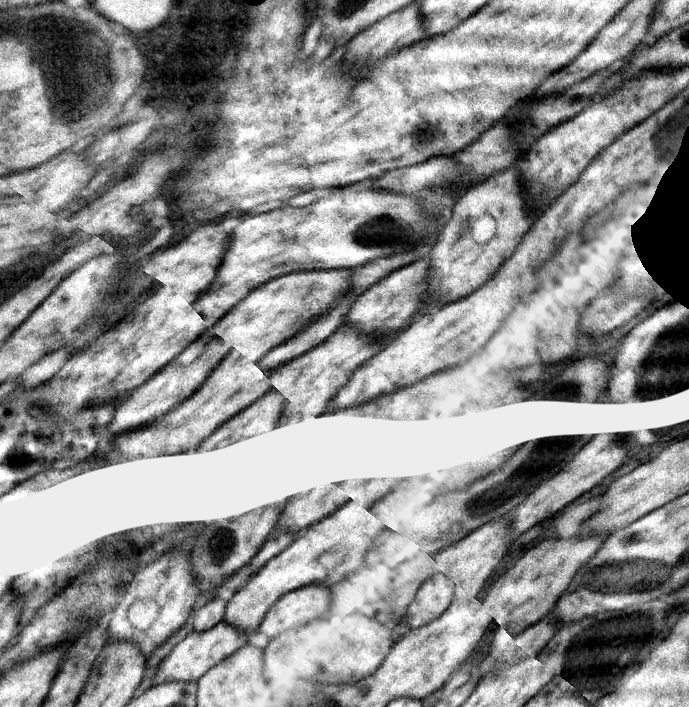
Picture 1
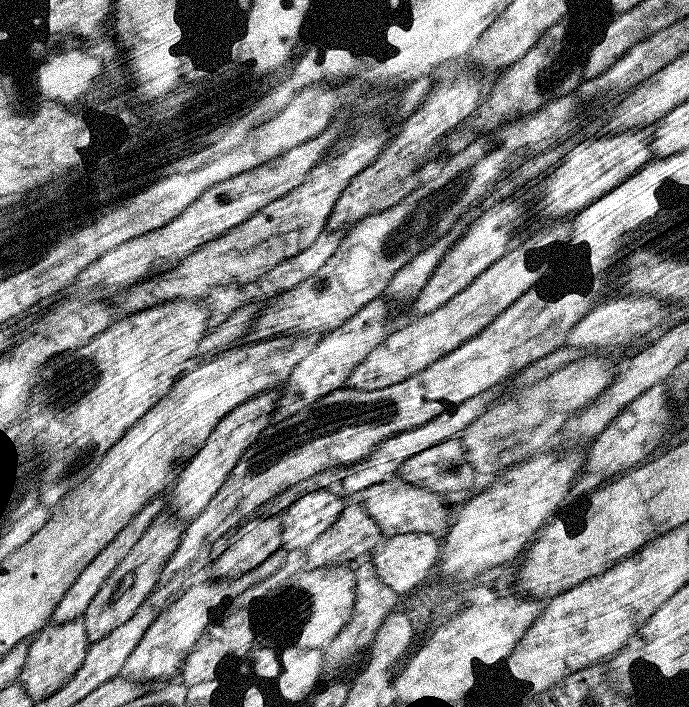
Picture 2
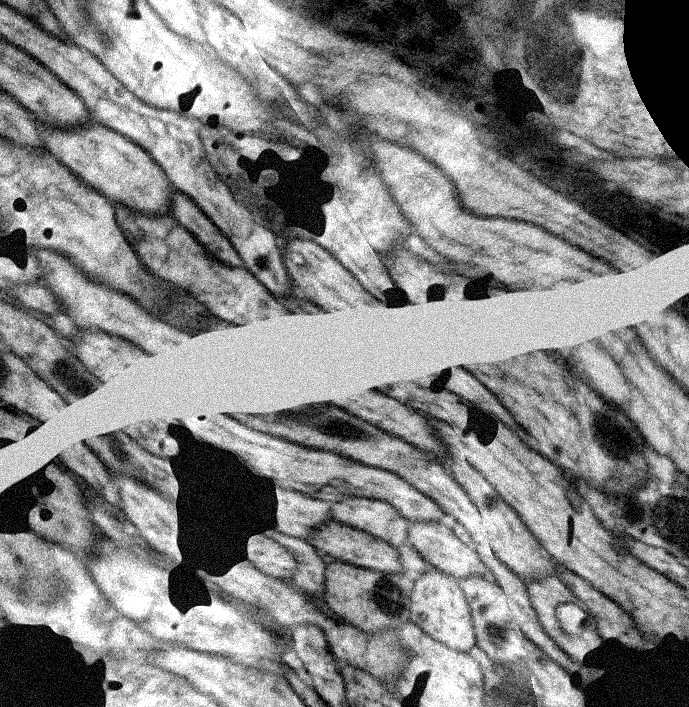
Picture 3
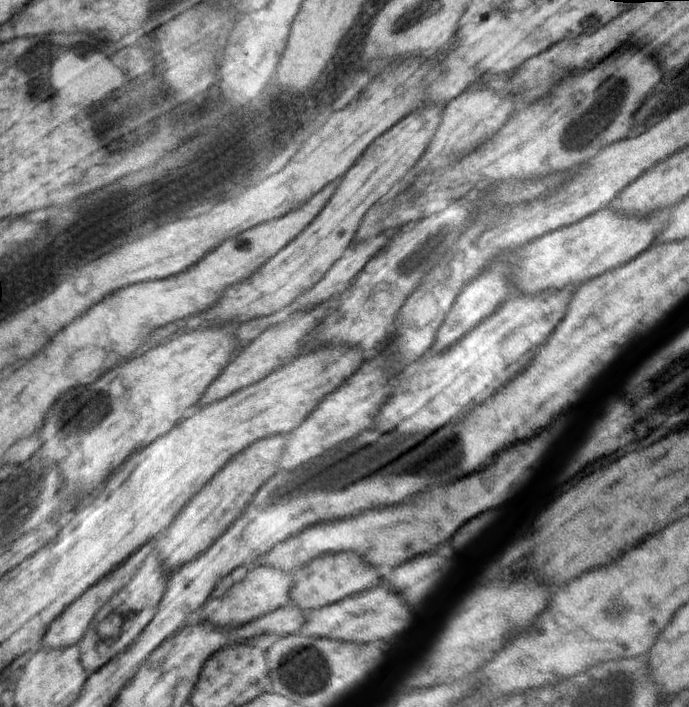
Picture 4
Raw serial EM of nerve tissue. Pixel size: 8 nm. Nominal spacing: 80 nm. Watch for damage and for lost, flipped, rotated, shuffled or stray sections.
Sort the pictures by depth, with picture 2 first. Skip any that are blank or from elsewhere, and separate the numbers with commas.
2, 4, 3, 1

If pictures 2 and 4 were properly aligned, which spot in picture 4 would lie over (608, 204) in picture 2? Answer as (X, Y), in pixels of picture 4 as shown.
(627, 270)

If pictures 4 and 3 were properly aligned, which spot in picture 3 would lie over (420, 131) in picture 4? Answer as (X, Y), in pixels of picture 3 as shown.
(220, 36)

